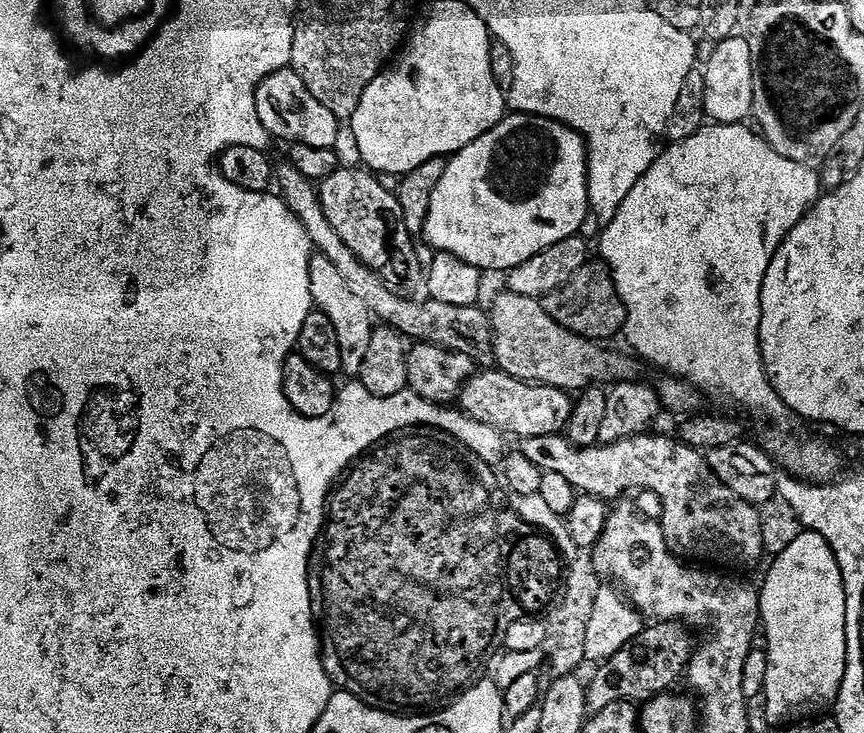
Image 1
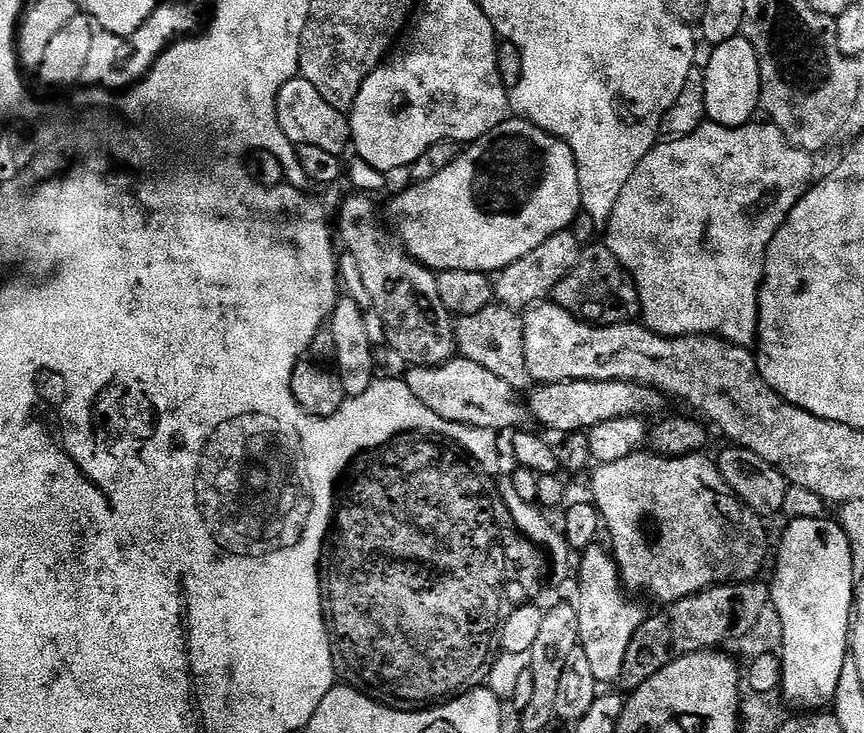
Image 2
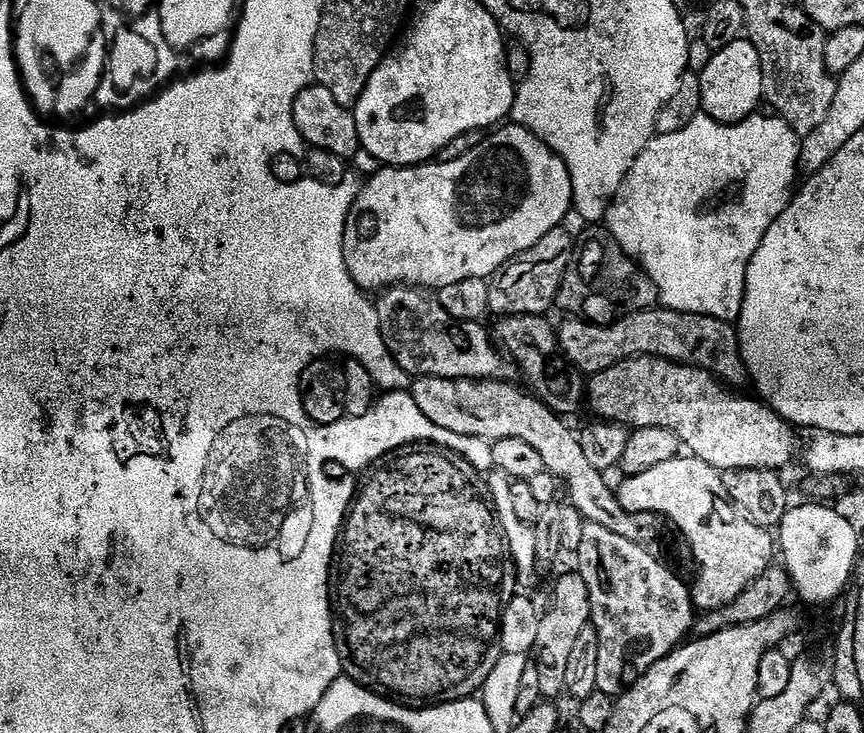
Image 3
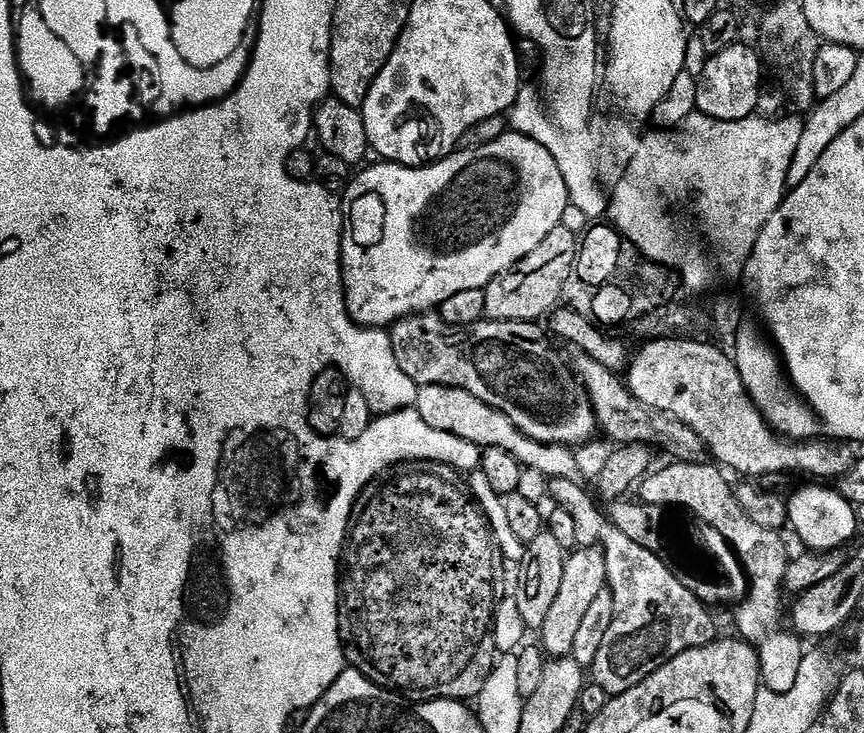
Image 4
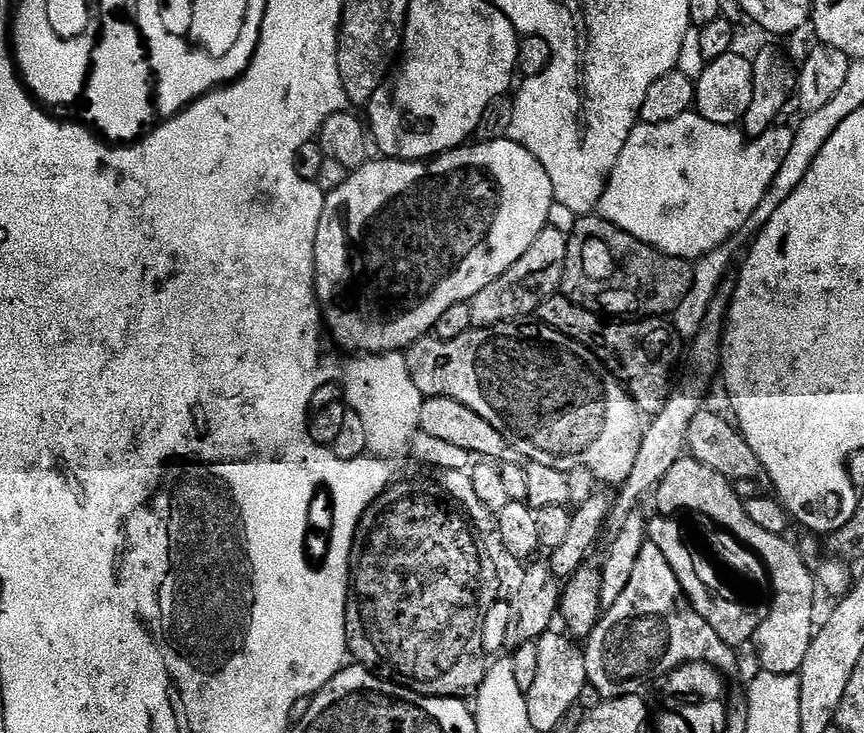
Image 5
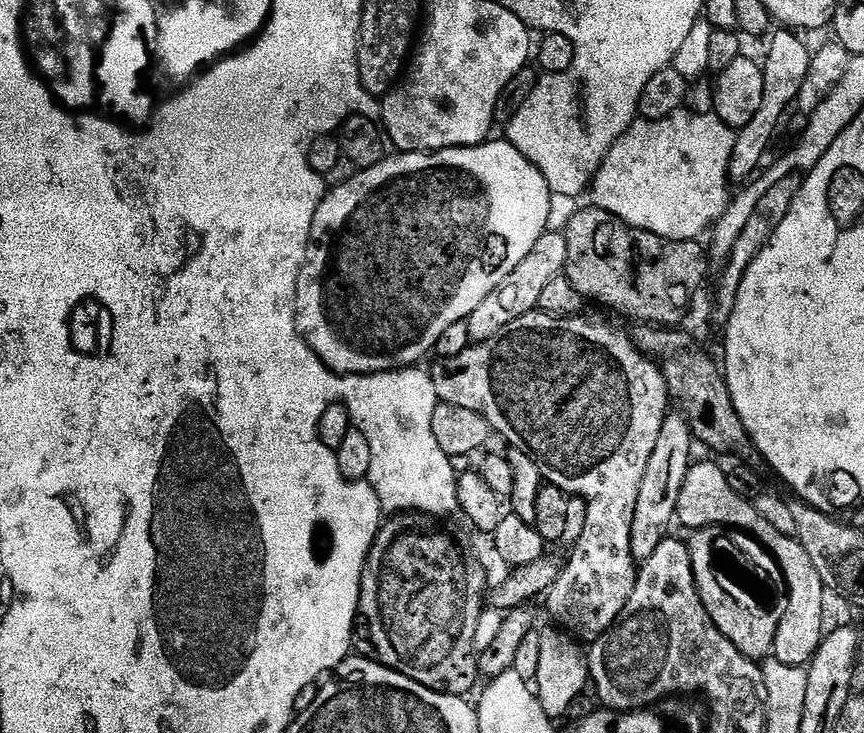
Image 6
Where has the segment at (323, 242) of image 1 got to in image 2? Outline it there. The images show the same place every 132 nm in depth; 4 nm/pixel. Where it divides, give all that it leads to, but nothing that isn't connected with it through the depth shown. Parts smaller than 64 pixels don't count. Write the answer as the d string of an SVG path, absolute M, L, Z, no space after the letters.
M499 302L478 310L478 314L461 316L455 321L455 338L459 355L470 362L478 362L490 374L498 374L502 382L514 389L525 390L533 387L534 381L526 366L524 349L524 321L519 311L504 307Z

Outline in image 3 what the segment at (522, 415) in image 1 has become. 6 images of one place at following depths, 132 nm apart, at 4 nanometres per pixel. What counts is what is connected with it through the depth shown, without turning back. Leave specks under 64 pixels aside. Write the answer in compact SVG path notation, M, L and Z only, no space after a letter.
M632 356L628 360L618 362L614 366L610 366L606 370L595 373L587 381L586 384L586 404L587 407L592 407L597 412L599 419L604 422L611 422L614 424L622 424L629 429L645 428L646 426L662 426L662 430L674 430L674 434L678 434L681 445L691 455L696 456L702 462L706 462L711 468L715 468L717 472L723 474L730 470L742 470L743 468L770 468L773 470L784 470L784 467L791 462L792 459L797 459L798 448L796 452L796 435L797 429L788 421L776 413L772 408L769 408L763 400L753 398L751 400L748 396L739 396L739 391L733 390L731 387L725 386L721 381L717 380L711 372L707 372L704 368L693 368L691 364L678 364L674 360L663 360L657 356Z

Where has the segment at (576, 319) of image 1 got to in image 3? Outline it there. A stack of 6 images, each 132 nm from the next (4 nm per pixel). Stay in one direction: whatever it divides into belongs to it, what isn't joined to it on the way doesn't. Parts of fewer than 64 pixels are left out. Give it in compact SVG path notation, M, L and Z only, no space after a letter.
M592 230L585 238L584 244L579 245L578 255L574 260L574 267L569 275L565 276L560 293L556 295L556 304L562 311L568 312L569 317L587 320L590 324L613 324L615 320L621 320L635 312L647 312L649 308L657 307L660 299L660 291L654 286L654 282L644 272L643 268L632 257L627 256L620 243L607 231Z

